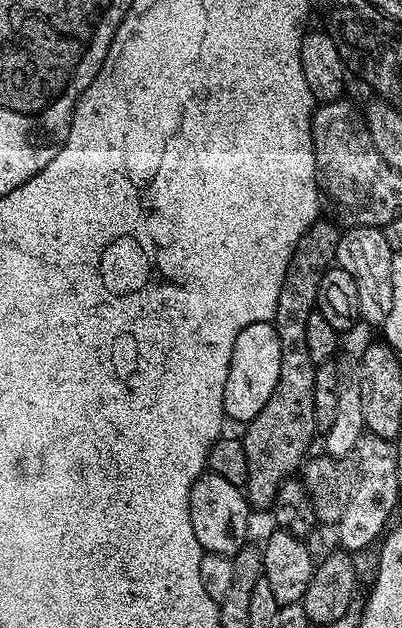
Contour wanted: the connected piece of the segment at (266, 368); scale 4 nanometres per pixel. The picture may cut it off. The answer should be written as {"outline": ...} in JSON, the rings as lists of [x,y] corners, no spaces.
{"outline":[[[270,320],[251,321],[241,335],[237,335],[237,343],[233,343],[233,355],[227,361],[227,378],[225,379],[225,395],[223,396],[223,415],[228,422],[246,423],[254,419],[257,411],[269,403],[269,395],[273,395],[273,387],[277,387],[277,379],[281,375],[281,339],[277,339],[277,331]]]}

